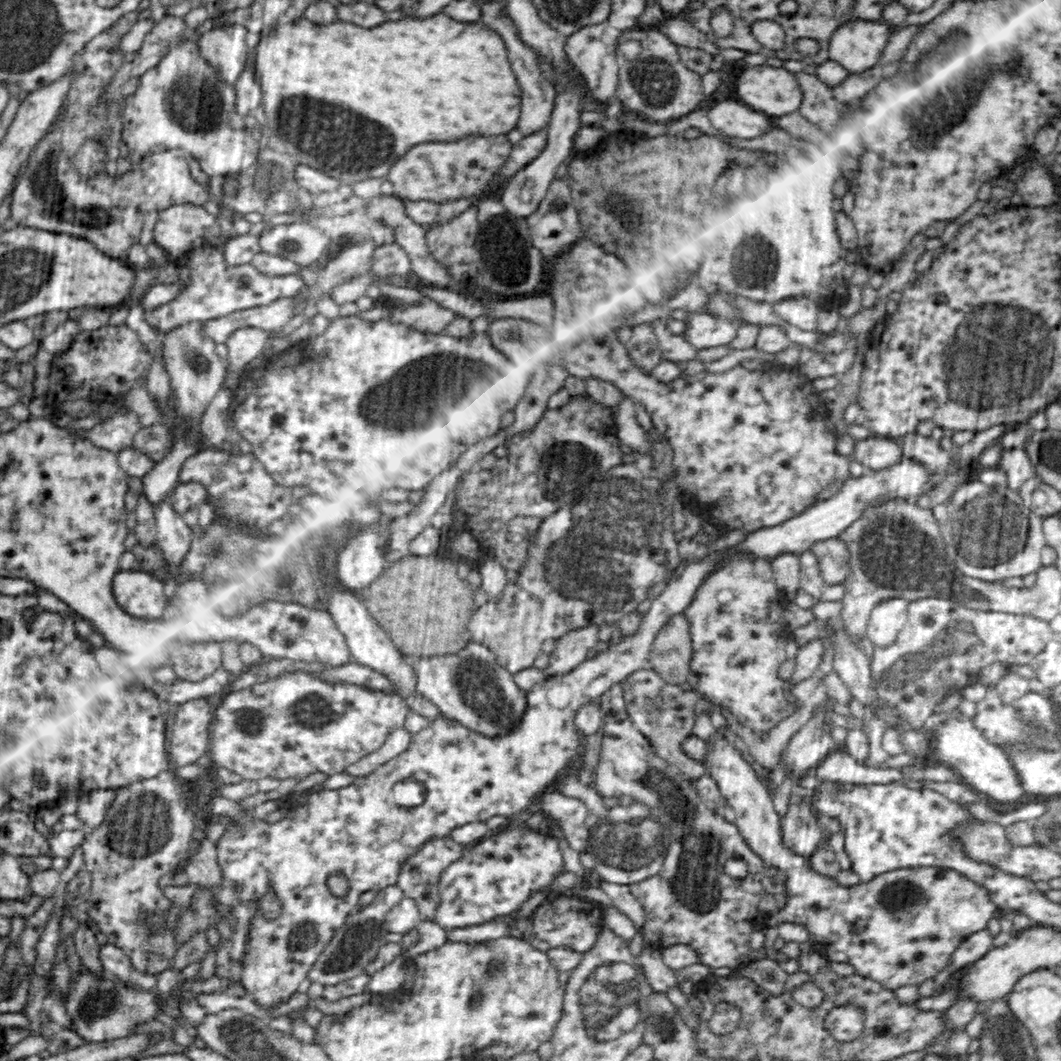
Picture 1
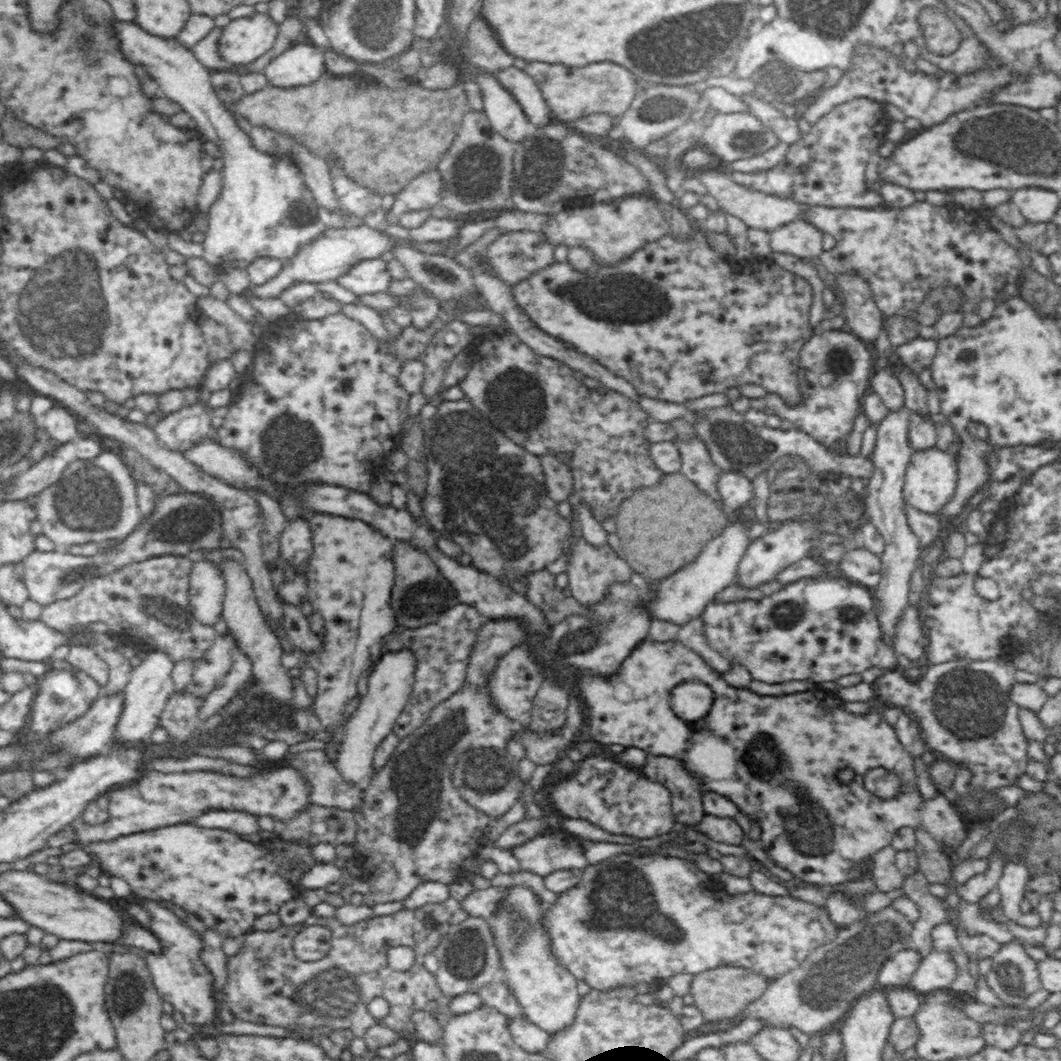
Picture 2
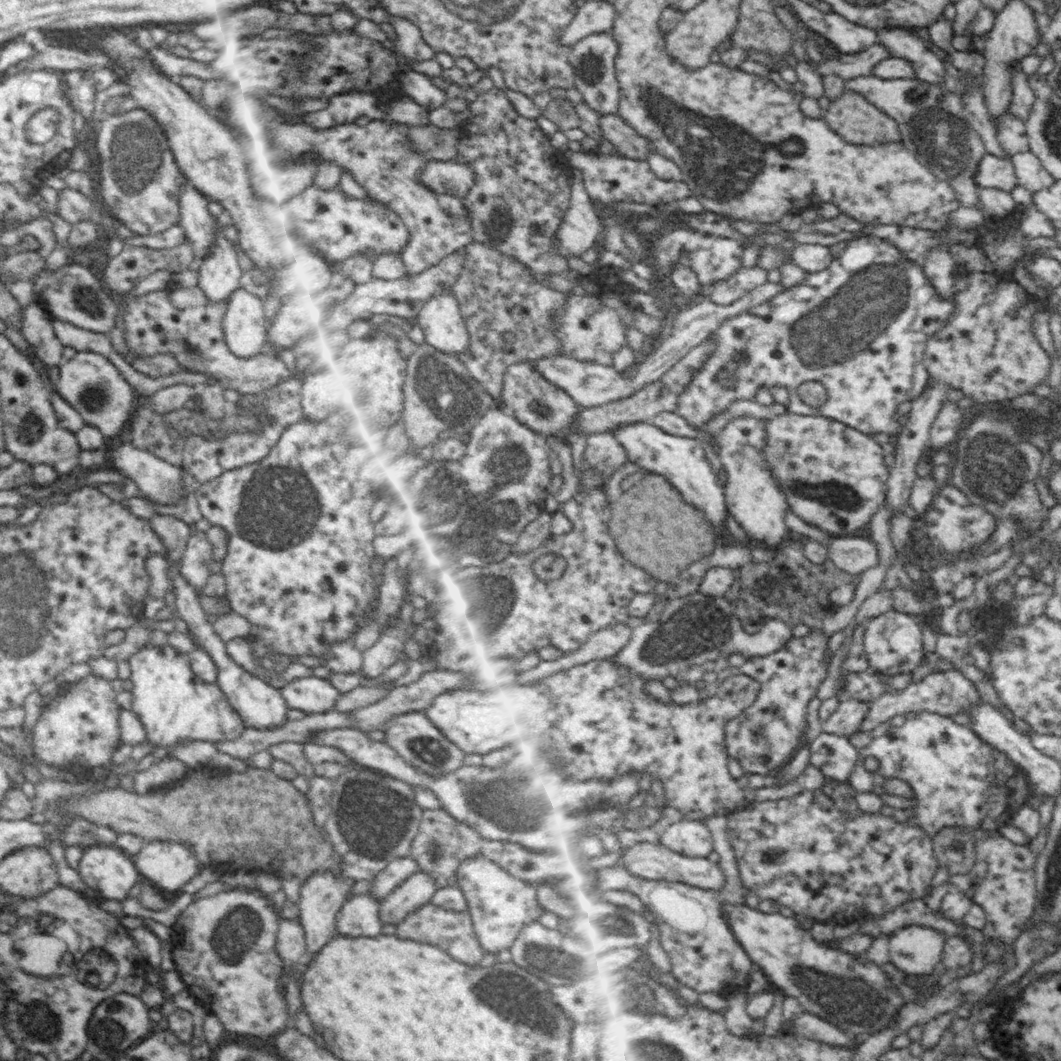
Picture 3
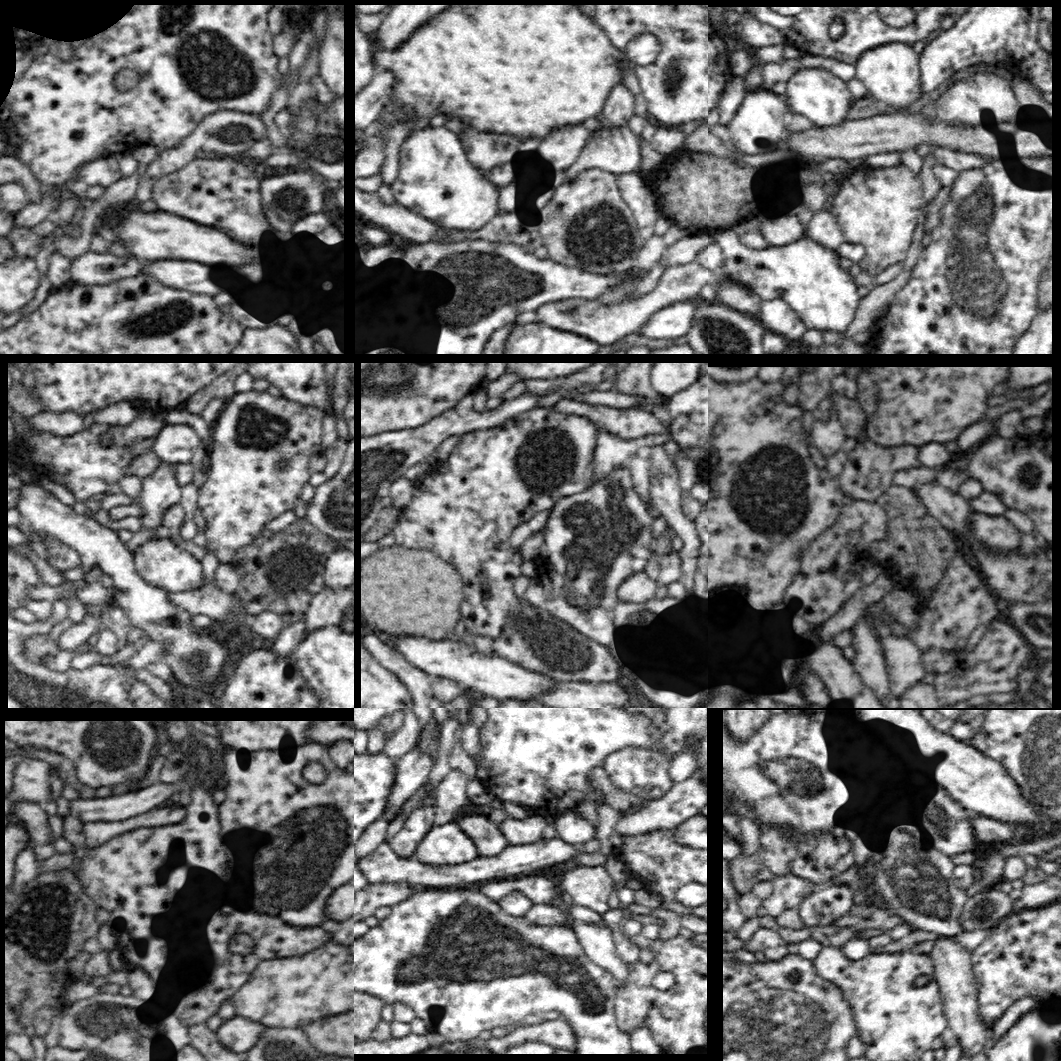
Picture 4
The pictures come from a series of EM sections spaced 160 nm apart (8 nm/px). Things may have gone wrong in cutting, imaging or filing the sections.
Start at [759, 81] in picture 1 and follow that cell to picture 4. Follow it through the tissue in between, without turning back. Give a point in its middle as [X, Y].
[823, 97]

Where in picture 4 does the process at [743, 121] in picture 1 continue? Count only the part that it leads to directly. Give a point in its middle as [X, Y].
[759, 128]

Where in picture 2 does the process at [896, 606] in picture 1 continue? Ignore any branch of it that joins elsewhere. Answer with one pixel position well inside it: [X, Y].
[205, 580]

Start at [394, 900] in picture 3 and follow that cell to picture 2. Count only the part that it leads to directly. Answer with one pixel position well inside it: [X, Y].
[515, 82]

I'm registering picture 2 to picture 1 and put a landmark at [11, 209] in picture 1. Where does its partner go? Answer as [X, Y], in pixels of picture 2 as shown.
[1025, 72]

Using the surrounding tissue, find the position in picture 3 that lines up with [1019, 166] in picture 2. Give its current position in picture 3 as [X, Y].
[882, 988]

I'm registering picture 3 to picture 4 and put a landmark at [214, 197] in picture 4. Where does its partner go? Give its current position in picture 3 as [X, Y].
[700, 946]

